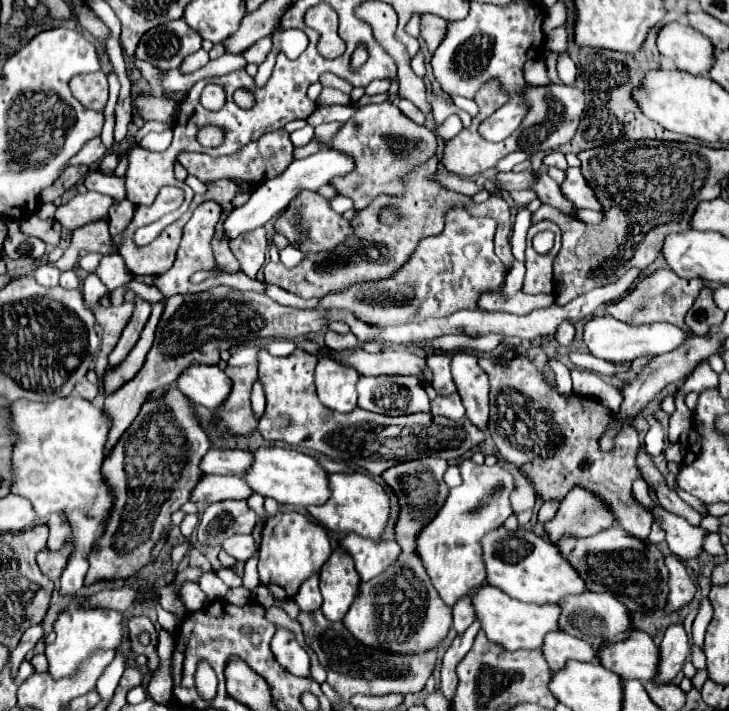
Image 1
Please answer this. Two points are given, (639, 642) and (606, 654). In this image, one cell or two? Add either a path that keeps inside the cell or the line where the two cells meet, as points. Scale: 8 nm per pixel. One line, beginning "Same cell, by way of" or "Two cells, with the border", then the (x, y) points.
Same cell, by way of (622, 650)

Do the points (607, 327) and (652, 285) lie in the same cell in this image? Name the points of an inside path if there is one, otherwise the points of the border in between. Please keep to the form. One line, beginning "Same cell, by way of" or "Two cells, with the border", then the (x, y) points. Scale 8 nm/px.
Two cells, with the border (606, 315), (611, 315), (633, 326), (652, 324), (653, 322), (666, 322), (674, 324), (679, 328), (688, 329)

